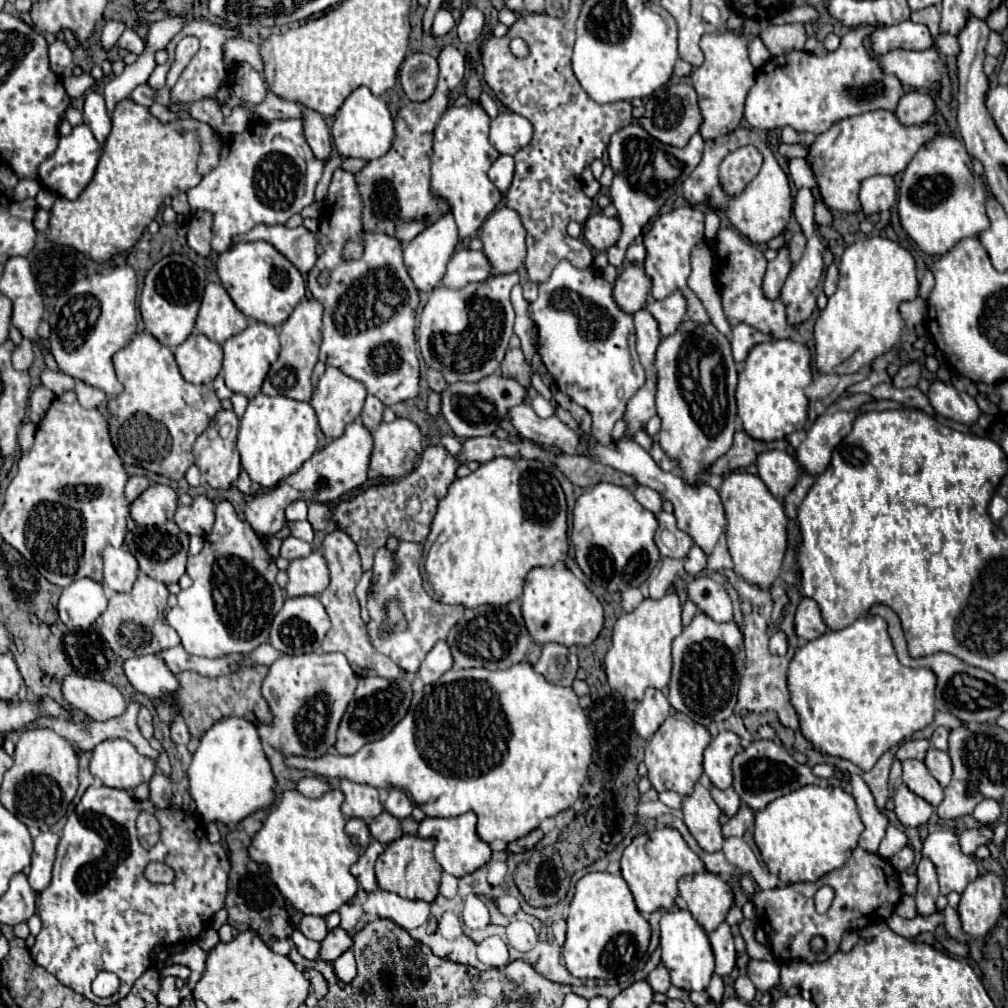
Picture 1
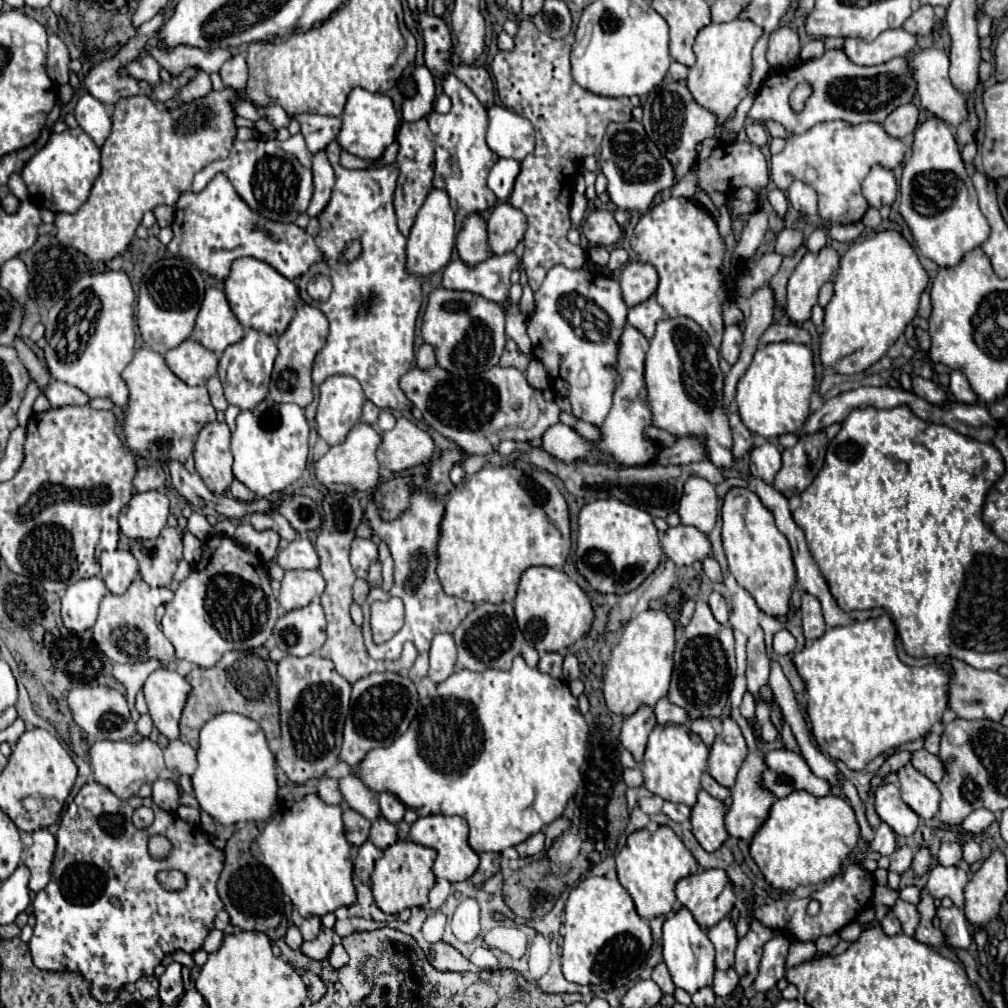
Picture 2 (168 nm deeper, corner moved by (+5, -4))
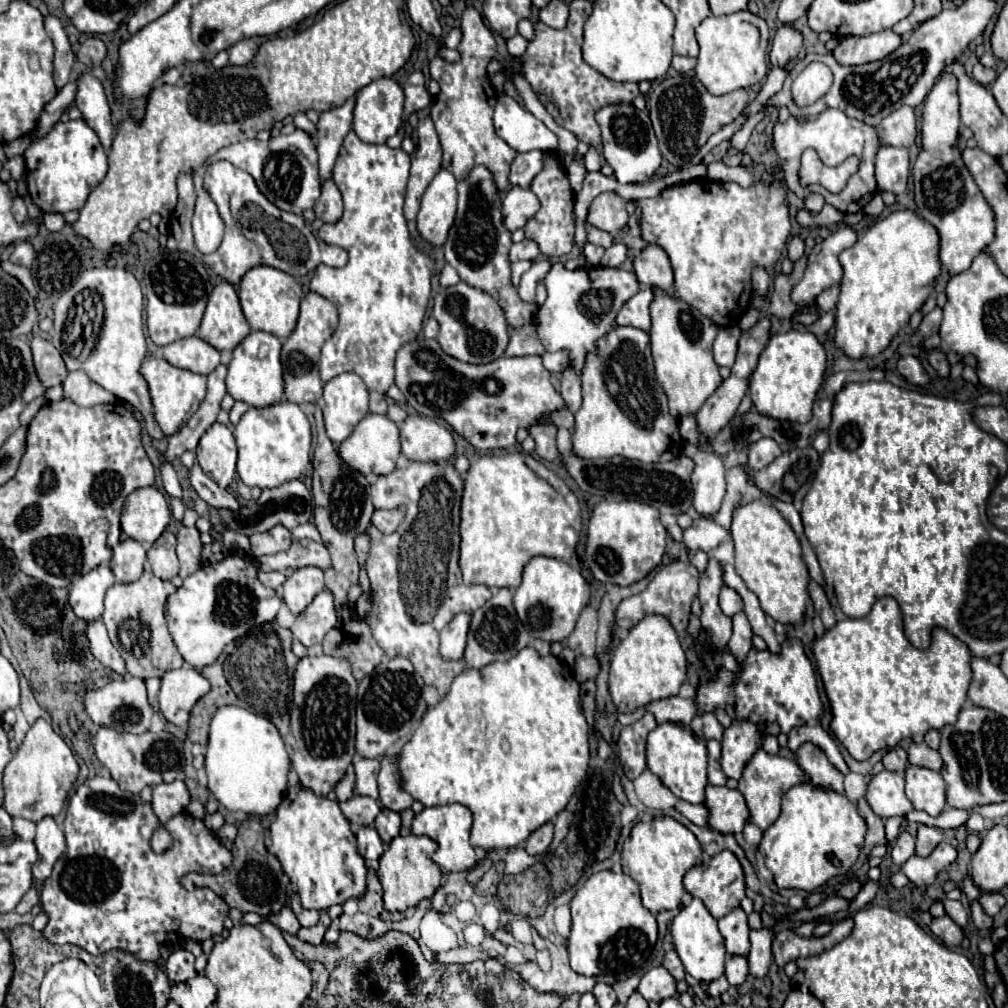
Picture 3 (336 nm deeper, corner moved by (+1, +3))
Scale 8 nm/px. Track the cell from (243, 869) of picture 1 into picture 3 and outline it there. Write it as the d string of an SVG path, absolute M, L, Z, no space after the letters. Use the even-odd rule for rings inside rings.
M249 818L249 820L239 824L239 832L237 832L237 838L235 838L235 844L233 844L231 852L233 852L233 862L225 872L221 872L217 876L203 876L203 874L189 872L189 874L181 876L181 886L187 888L187 890L207 886L217 896L221 896L231 908L237 908L241 912L255 912L263 920L267 920L271 914L281 912L281 908L287 902L285 892L287 892L289 878L283 872L279 860L273 854L267 852L265 830L257 820Z

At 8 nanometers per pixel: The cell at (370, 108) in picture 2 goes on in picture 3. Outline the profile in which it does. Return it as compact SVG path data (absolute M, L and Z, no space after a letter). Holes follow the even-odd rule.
M379 78L373 80L371 84L363 86L357 96L355 96L355 108L353 108L353 132L369 142L369 144L385 144L387 138L395 136L395 132L401 126L401 116L403 116L403 90L395 80L389 78Z

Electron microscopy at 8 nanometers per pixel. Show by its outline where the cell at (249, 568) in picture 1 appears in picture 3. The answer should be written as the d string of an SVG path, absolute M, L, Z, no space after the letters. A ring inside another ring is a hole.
M227 554L223 560L219 560L215 564L205 564L195 574L185 578L183 586L177 588L177 592L167 598L165 618L167 618L171 638L173 638L175 646L179 648L181 656L185 658L185 662L189 662L197 670L201 670L203 666L213 664L229 642L245 636L251 628L255 628L259 624L275 620L279 606L281 606L281 598L277 596L277 592L273 588L263 586L261 580L257 578L255 558L253 556Z

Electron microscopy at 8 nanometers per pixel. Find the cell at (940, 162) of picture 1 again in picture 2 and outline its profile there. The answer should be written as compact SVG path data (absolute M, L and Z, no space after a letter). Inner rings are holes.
M933 115L917 127L913 155L903 167L899 191L899 211L915 237L919 253L939 267L959 265L969 251L987 241L989 223L977 205L977 193L965 171L955 137L943 119Z

